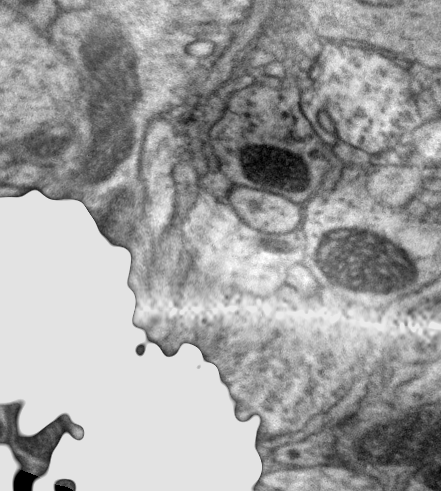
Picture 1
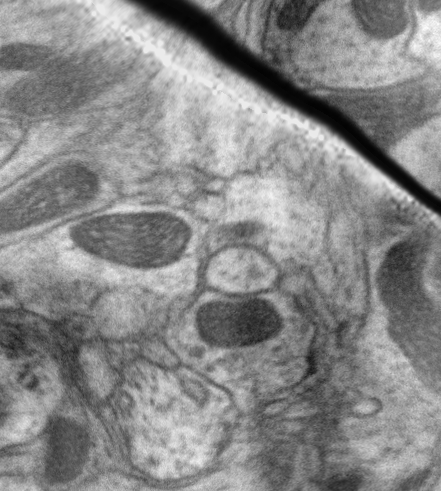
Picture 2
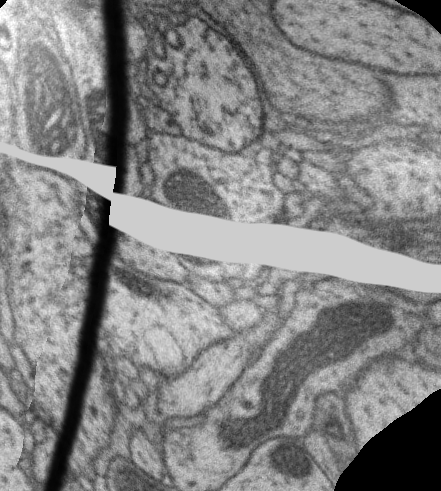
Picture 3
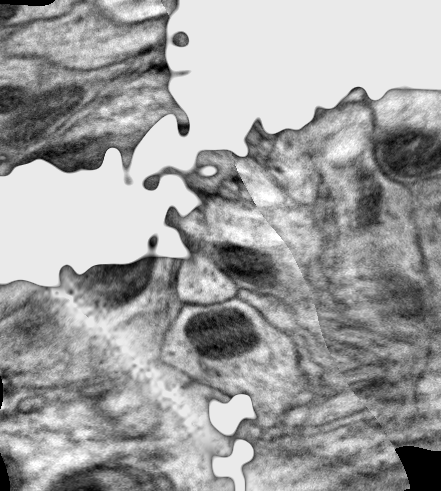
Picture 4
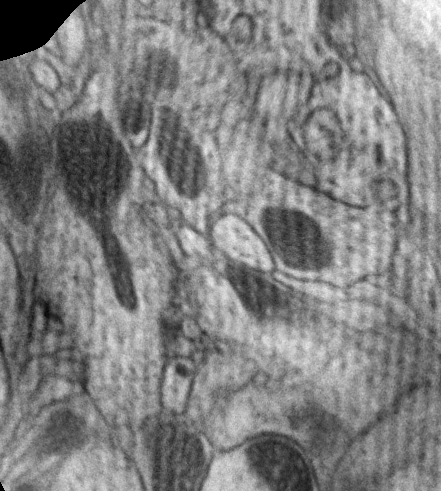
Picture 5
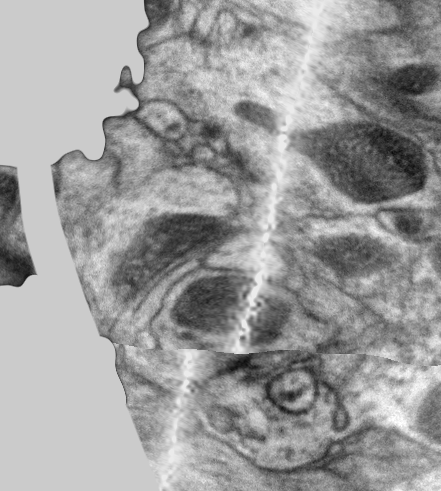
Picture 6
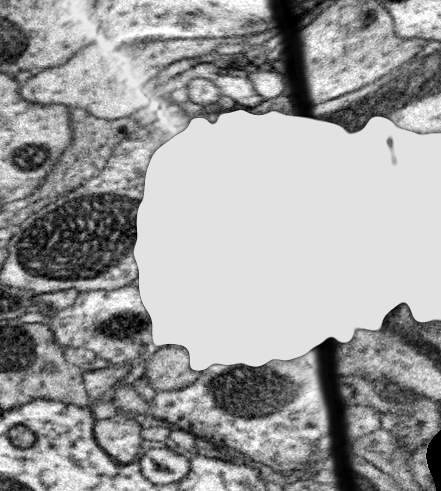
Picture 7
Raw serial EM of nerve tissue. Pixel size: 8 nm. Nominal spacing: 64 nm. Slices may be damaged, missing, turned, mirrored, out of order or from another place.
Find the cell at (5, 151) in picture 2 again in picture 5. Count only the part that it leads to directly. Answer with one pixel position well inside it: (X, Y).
(71, 36)

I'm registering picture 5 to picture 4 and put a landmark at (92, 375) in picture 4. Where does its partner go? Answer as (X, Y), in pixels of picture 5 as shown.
(236, 86)

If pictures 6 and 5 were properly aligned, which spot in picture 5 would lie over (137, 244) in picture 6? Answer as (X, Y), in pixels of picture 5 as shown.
(283, 330)

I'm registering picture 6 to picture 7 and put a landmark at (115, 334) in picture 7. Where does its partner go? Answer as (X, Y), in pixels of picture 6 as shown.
(358, 262)

